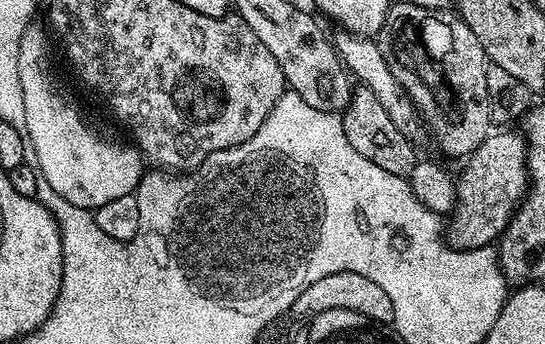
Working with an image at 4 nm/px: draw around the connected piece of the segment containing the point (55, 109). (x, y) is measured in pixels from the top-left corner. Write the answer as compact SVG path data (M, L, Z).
M35 22L27 27L17 60L21 98L25 98L25 136L40 177L48 187L61 194L61 198L88 210L132 195L145 171L145 161L139 149L134 143L122 144L119 140L102 136L83 117L82 110L59 89L55 68L51 65L52 41L44 32Z

